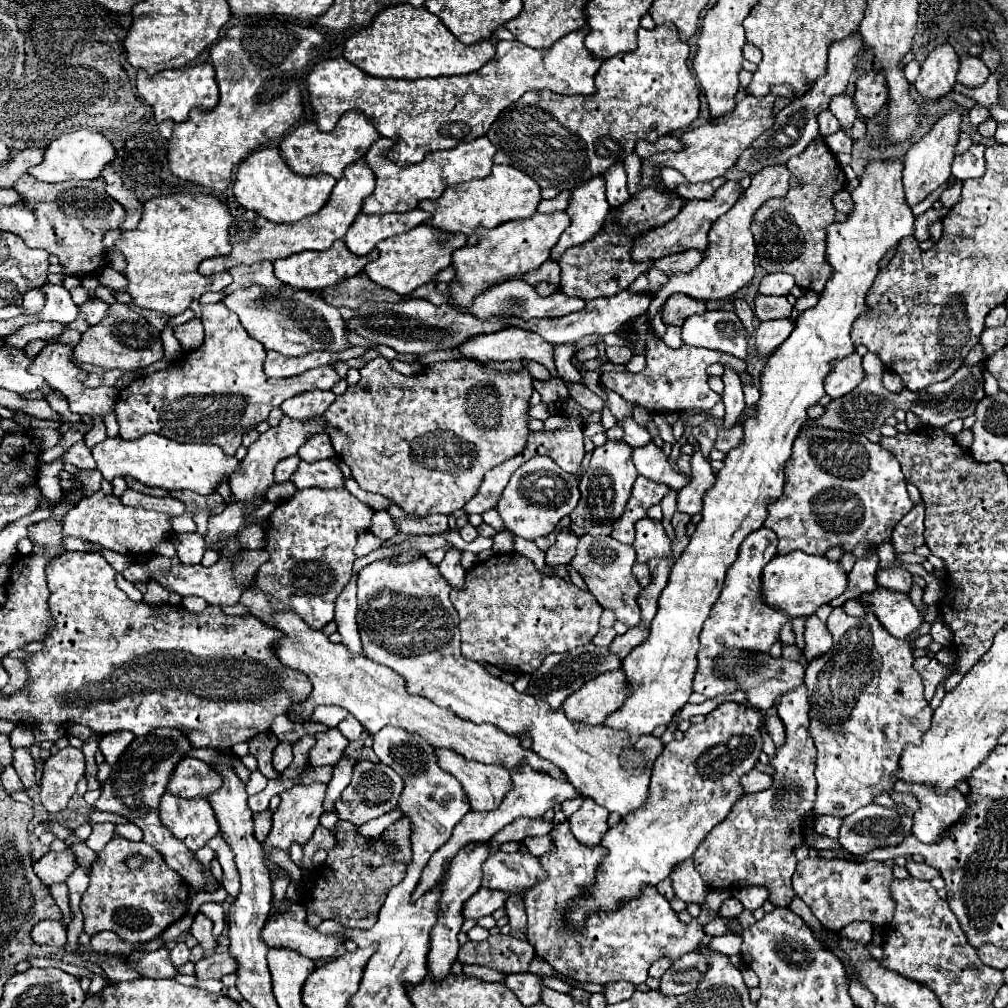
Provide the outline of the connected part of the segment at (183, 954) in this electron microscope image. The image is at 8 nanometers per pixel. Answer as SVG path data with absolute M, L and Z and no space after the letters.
M177 941L173 947L171 947L171 961L181 967L183 963L189 961L189 947L183 943L183 941Z

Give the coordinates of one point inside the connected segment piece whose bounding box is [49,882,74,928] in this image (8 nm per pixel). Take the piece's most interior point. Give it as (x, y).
(59, 891)

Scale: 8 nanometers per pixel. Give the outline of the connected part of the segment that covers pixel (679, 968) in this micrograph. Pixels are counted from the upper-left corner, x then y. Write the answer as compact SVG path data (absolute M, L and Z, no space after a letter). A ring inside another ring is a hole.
M687 953L685 957L679 957L661 977L659 991L665 995L683 995L701 983L701 977L705 973L707 965L703 955L699 953Z

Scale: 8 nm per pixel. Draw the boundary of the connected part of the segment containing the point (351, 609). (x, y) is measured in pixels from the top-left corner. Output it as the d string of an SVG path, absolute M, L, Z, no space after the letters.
M351 577L349 585L341 591L341 595L337 597L335 603L335 623L337 623L337 631L341 635L341 643L355 655L363 655L363 645L359 639L359 629L357 629L357 621L355 621L355 613L357 613L357 581L355 577Z

